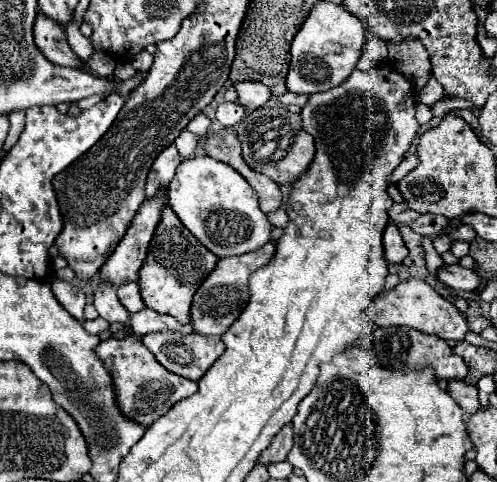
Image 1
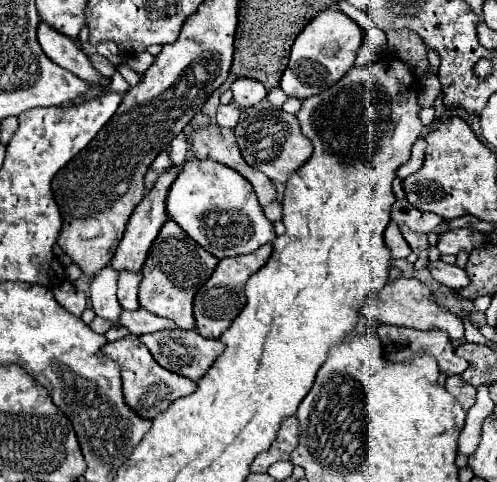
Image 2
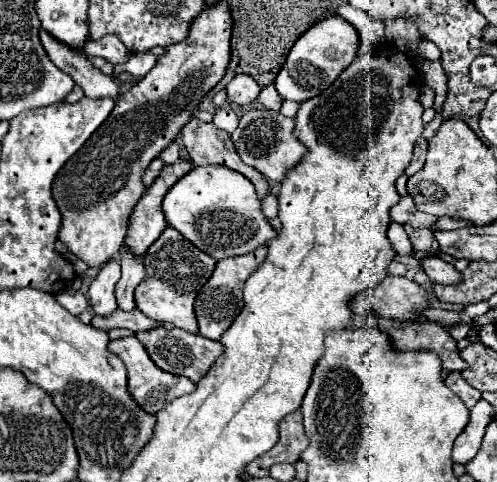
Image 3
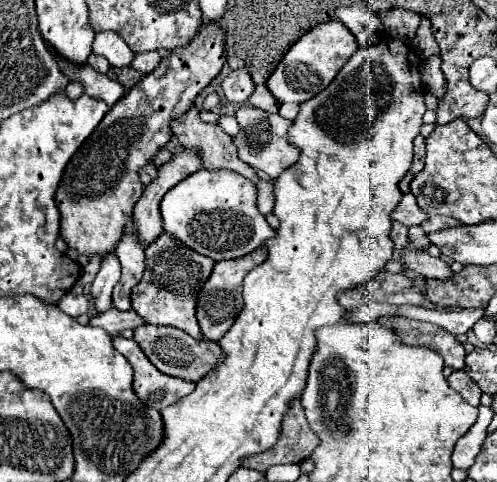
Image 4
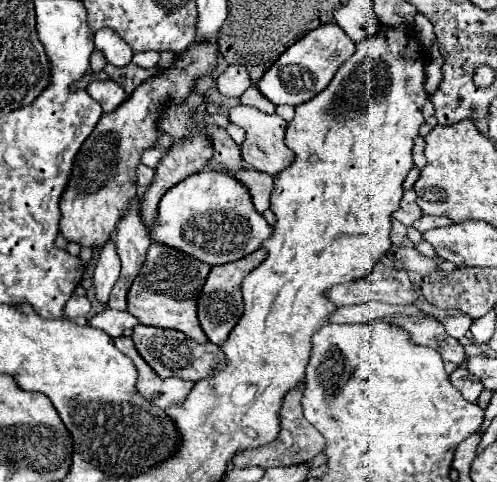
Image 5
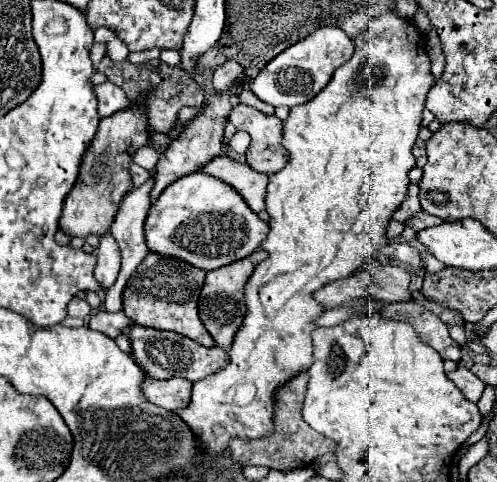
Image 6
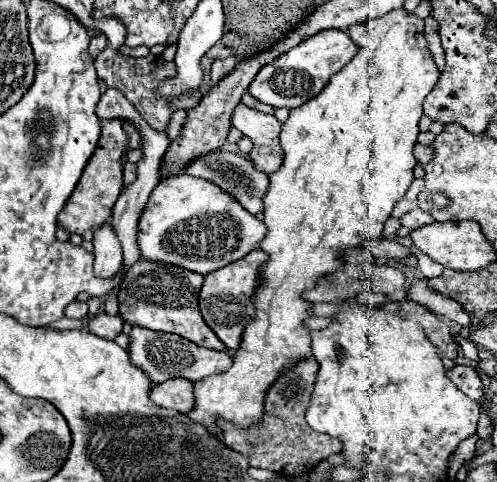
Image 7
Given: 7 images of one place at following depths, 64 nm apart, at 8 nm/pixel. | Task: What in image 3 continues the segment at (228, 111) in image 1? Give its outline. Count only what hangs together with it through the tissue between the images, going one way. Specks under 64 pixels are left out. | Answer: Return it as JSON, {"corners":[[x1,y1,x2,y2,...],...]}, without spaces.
{"corners":[[218,108,214,114,214,124,226,132,234,132,238,126,238,116,232,108]]}

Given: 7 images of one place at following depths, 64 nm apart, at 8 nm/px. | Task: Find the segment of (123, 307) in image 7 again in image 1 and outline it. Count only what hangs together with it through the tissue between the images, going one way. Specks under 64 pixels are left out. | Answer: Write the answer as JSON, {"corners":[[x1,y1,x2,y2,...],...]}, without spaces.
{"corners":[[164,204,162,218,156,226,156,232,148,248,148,256,138,272,140,294,144,298,144,304,160,314,170,314,176,320,188,324,192,296,198,290,198,286,206,280,206,276,212,272,216,262,218,262,218,256,212,254,208,248,204,248,192,236,192,232,180,222,174,210,168,204]]}

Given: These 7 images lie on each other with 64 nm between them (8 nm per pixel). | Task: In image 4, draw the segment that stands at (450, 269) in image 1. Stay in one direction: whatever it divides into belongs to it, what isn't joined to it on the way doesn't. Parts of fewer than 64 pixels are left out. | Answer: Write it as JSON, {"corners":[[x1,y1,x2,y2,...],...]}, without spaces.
{"corners":[[406,250,402,254,402,262,406,264,406,268,416,270,418,274,426,276,426,278,436,278,436,280,448,280,454,272,450,270,450,266,440,260,434,258,422,250]]}

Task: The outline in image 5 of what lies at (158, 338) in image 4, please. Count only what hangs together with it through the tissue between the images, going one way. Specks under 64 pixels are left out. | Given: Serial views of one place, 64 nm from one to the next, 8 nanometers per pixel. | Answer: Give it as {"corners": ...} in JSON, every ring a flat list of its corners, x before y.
{"corners":[[138,324,134,328,132,340,140,352,140,356,156,370,158,376,162,378,182,378,182,380,190,380,190,382,198,382,204,376,208,376,210,372,214,372,224,360,224,352,220,350,220,346,206,342,206,344,198,344,192,338,188,338,186,334,178,332,178,330,164,330,164,328,154,328,154,326,144,326]]}

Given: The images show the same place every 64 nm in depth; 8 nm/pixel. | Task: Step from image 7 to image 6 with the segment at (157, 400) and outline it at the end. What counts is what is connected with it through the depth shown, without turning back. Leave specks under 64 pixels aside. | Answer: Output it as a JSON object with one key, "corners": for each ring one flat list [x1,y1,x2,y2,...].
{"corners":[[176,376,176,378,168,378,168,380,142,382,140,388,152,404,166,408,166,410,178,410,178,408,188,406,192,382]]}

